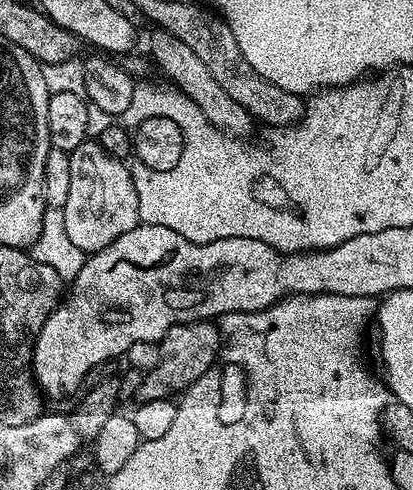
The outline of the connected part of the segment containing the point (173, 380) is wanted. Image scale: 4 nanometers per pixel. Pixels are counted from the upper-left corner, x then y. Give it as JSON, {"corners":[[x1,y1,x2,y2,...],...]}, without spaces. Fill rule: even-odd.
{"corners":[[214,321,179,322,169,328,159,342,159,363,143,375,138,393,140,403,162,398,174,399,201,376,212,373,215,357,221,354,221,330]]}

